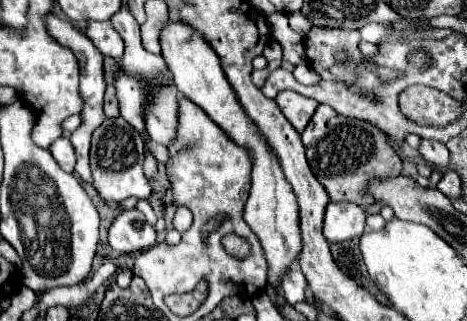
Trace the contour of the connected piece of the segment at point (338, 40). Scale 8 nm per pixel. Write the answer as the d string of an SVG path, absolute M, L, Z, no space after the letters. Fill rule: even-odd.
M311 27L311 31L305 35L303 45L305 45L305 55L307 63L313 67L315 73L319 73L327 81L345 81L349 83L351 79L345 77L347 65L355 61L355 65L361 61L361 51L359 51L359 41L361 35L359 31L339 31L339 29L321 29L321 27ZM345 49L351 53L351 59L345 67L337 67L333 53Z

